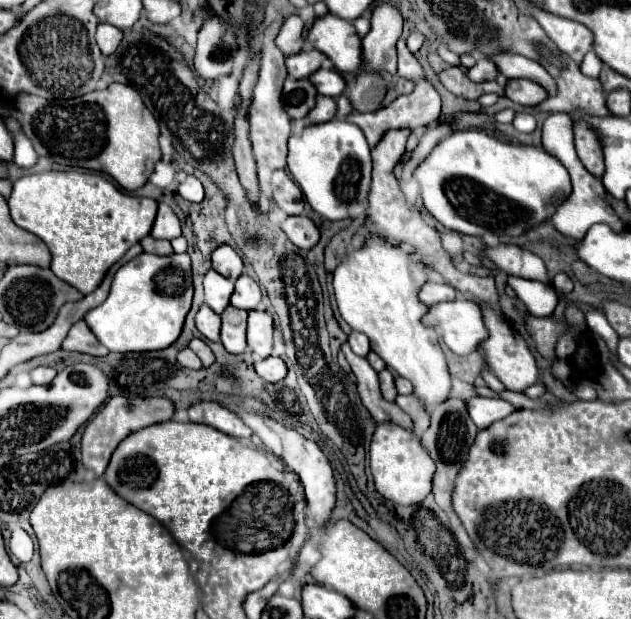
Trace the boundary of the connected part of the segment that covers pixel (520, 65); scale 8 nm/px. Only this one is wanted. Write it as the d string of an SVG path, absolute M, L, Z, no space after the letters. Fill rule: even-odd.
M501 53L495 55L493 61L497 63L497 67L501 67L501 73L509 79L529 79L539 83L549 97L557 95L557 83L553 81L553 77L535 61L529 61L527 57L521 55L513 55L513 53Z

